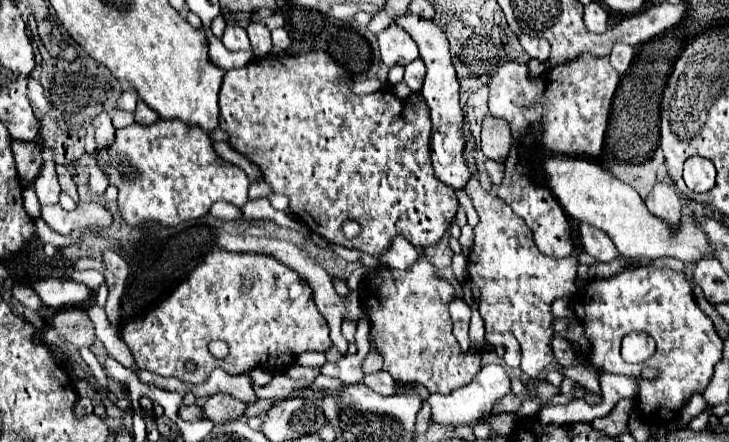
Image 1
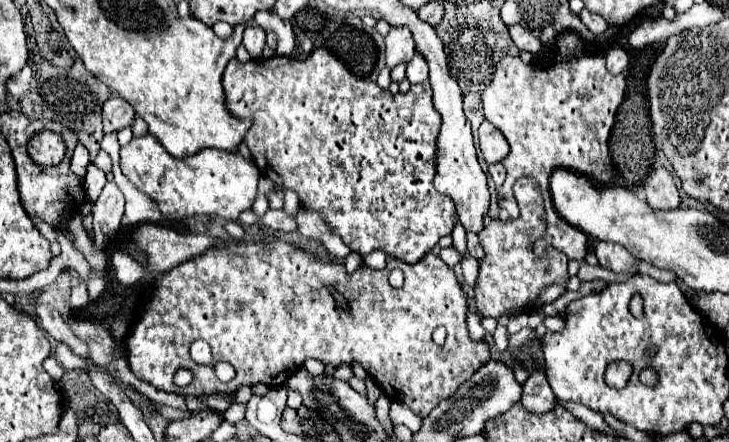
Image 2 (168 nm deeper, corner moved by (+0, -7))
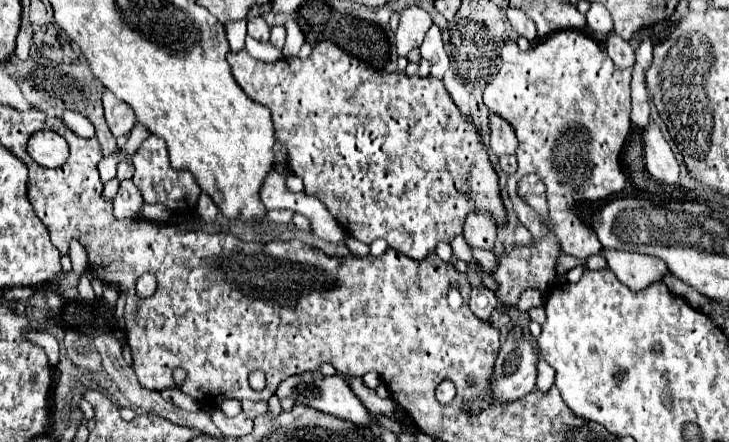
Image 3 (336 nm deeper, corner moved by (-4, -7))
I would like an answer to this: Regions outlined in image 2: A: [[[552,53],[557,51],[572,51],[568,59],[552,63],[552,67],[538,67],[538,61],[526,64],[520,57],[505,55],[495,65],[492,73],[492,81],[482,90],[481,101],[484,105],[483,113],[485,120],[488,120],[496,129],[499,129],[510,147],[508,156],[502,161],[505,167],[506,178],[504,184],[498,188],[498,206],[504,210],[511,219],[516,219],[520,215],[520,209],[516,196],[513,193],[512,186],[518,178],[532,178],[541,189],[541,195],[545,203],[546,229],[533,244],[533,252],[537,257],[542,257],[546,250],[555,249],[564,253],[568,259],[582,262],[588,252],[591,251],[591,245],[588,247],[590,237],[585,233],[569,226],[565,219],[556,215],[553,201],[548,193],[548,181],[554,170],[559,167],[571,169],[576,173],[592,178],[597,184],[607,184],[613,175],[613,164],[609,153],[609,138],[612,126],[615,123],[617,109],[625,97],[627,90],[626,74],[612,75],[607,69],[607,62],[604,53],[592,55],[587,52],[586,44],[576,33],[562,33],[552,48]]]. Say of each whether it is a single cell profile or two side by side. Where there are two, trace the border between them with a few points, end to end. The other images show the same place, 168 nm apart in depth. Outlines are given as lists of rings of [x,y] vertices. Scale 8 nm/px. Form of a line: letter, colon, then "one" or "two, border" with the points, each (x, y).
A: one

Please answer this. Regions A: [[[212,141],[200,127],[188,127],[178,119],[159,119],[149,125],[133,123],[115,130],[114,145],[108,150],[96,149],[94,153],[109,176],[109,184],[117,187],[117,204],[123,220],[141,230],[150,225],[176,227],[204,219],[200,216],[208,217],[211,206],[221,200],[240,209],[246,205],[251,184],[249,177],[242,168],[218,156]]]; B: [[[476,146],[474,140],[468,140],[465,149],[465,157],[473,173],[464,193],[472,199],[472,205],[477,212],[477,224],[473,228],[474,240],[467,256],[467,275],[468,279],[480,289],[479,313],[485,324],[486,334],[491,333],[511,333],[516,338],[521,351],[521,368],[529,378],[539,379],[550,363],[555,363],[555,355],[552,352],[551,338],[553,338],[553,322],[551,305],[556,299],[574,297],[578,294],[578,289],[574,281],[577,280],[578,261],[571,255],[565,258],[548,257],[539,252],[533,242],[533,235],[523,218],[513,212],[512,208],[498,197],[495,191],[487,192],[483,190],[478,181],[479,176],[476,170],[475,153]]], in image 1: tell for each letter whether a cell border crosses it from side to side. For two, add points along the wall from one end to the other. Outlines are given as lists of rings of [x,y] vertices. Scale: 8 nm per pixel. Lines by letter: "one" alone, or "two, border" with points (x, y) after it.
A: one
B: one

